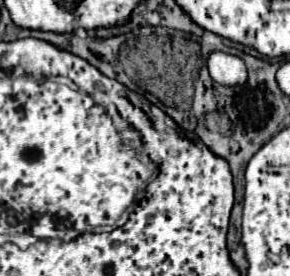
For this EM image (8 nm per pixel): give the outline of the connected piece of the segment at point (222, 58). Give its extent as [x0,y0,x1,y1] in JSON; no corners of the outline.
[206,51,246,85]

